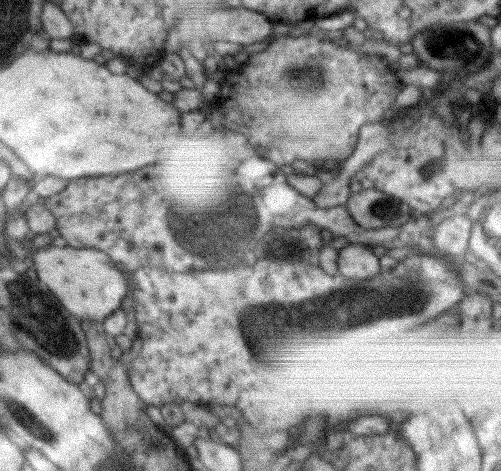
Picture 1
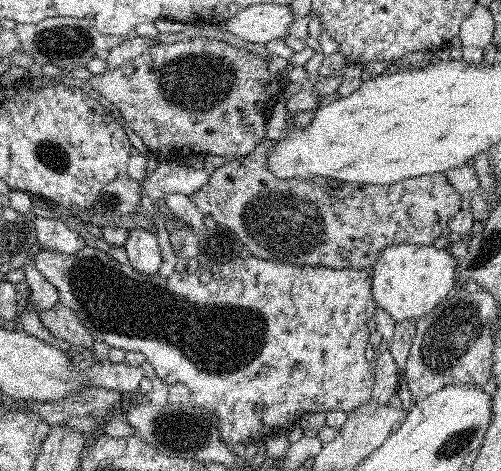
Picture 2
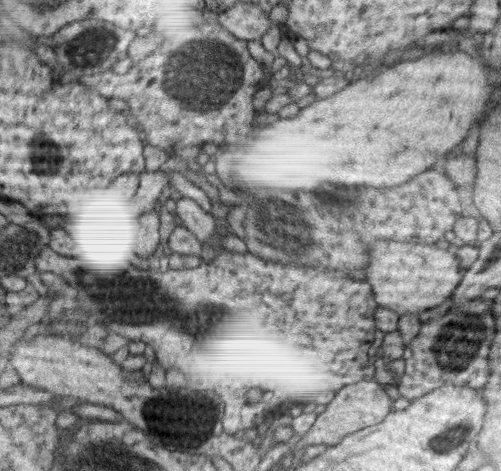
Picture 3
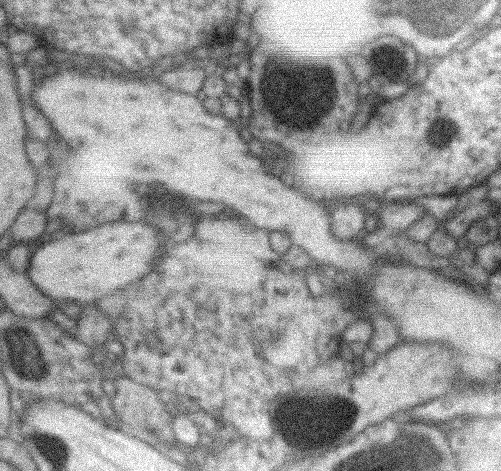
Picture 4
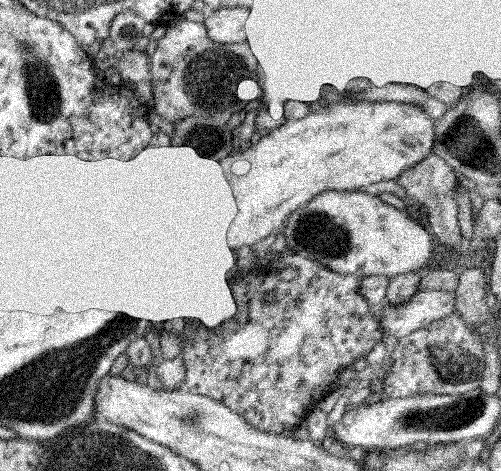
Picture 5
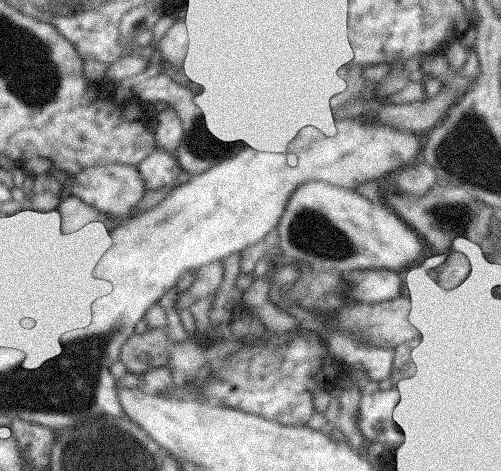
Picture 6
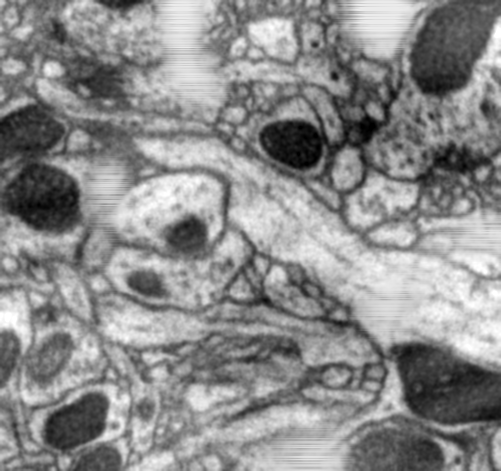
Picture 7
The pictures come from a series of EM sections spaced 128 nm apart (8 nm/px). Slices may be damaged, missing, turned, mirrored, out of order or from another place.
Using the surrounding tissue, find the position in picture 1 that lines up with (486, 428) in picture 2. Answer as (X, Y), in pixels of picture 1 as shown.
(12, 419)

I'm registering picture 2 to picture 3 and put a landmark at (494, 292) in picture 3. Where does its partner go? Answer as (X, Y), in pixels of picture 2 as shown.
(484, 289)

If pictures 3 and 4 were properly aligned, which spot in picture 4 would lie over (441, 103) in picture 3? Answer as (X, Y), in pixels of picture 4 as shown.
(65, 109)

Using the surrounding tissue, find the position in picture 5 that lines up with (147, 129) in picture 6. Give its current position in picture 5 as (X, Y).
(142, 134)

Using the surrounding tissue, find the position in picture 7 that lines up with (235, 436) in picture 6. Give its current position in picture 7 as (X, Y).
(254, 426)

